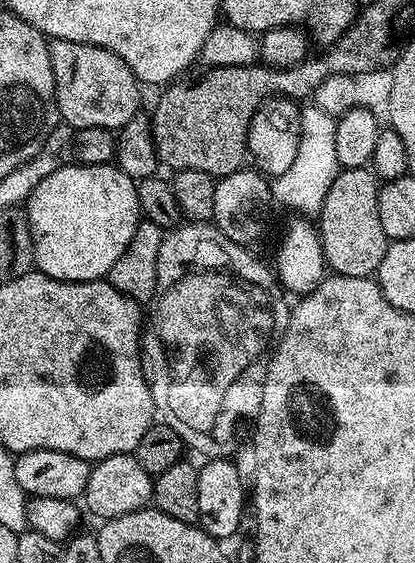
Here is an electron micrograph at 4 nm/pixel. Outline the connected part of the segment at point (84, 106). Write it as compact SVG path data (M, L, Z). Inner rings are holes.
M53 40L49 44L46 54L47 60L52 60L52 77L56 80L56 105L60 108L63 124L72 125L75 129L86 127L102 127L119 131L130 119L134 119L141 112L140 89L141 82L137 81L132 68L118 55L109 49L97 45L87 45L81 41Z

